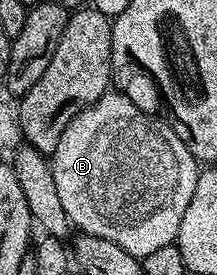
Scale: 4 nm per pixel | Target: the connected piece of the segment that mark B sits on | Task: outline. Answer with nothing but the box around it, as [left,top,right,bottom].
[49,90,200,258]

